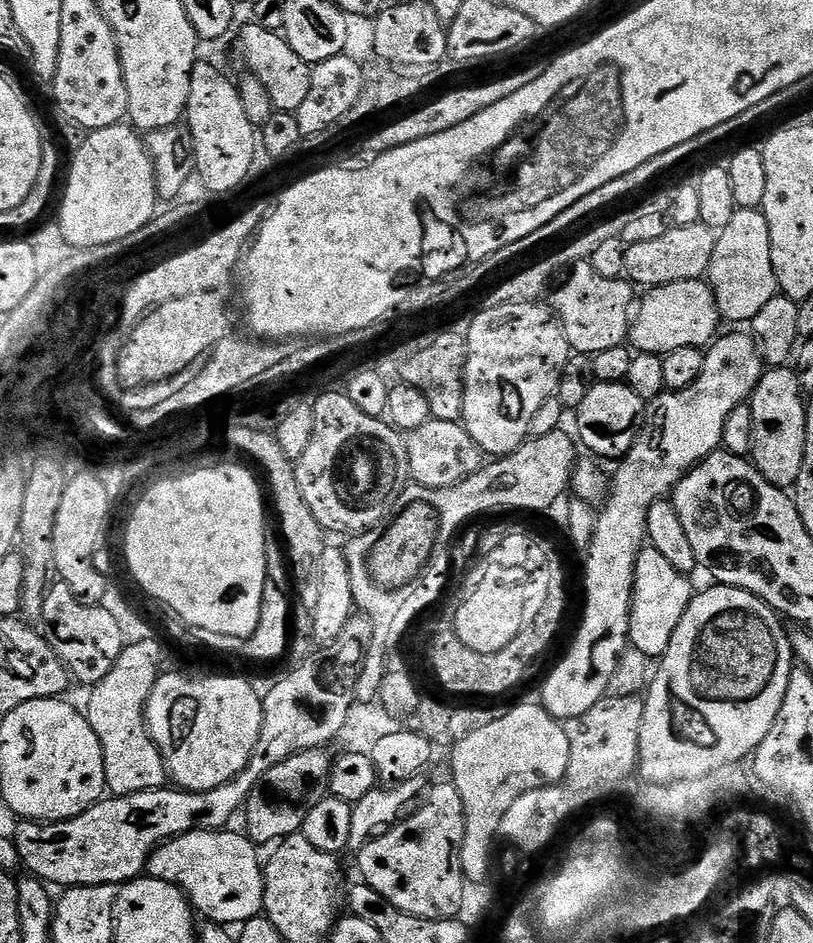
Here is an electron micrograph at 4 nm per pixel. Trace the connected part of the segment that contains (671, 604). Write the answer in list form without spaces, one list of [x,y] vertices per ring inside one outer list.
[[[651,546],[640,549],[636,559],[636,573],[632,587],[632,609],[630,610],[630,626],[628,627],[628,643],[633,648],[642,650],[649,658],[659,658],[666,654],[670,646],[670,638],[674,638],[674,630],[678,630],[678,622],[682,622],[682,614],[690,606],[694,595],[694,587],[685,573],[674,570],[664,555]]]

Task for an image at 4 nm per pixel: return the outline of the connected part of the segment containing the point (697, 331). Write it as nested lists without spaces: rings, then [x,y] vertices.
[[[703,279],[683,280],[682,282],[670,282],[651,289],[644,301],[639,301],[635,309],[632,326],[630,329],[630,344],[637,353],[649,352],[655,356],[663,356],[665,352],[682,350],[683,348],[707,349],[712,341],[717,339],[721,331],[722,317],[716,305],[712,287]]]

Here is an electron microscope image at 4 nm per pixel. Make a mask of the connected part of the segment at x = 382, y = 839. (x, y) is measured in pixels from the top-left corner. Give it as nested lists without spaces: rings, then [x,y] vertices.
[[[451,782],[440,784],[432,793],[427,793],[428,801],[416,813],[405,815],[387,830],[375,835],[358,853],[363,883],[368,884],[382,898],[386,898],[398,910],[418,918],[451,920],[459,914],[462,904],[464,871],[460,865],[460,847],[464,841],[464,807],[456,785]]]

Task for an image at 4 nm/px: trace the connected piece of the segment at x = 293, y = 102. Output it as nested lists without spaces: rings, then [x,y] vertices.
[[[248,22],[240,32],[240,56],[245,66],[252,71],[249,72],[251,79],[266,86],[266,94],[270,94],[273,109],[277,112],[296,113],[310,90],[313,65],[294,54],[288,39],[279,31],[271,32],[255,22]]]

